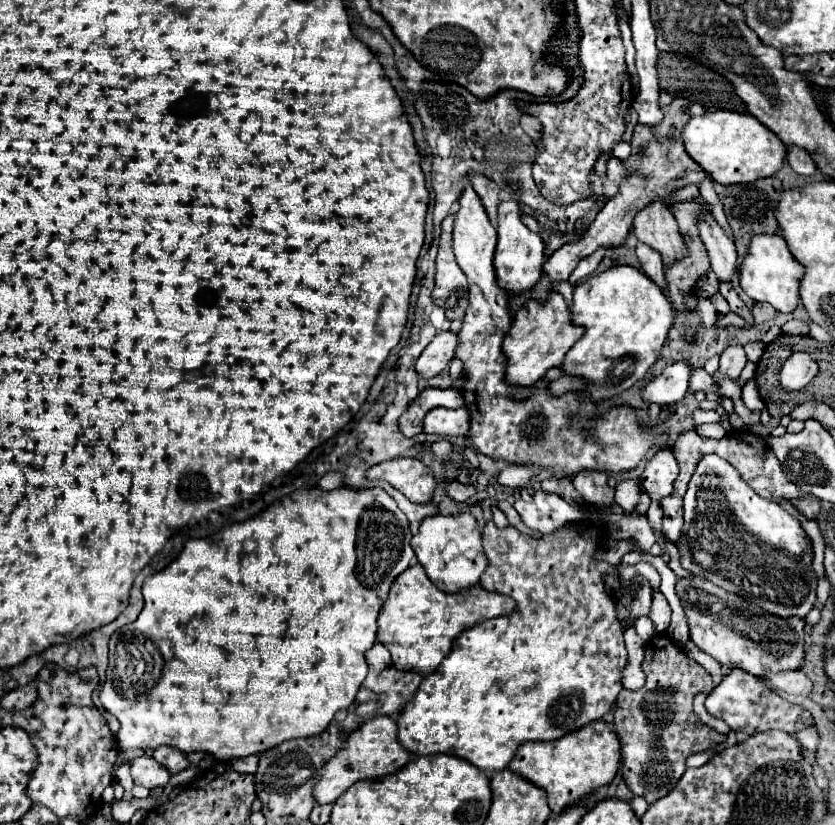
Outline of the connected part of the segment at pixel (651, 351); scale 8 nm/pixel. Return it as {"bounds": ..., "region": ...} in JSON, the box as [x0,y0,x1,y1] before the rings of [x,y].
{"bounds":[563,266,675,402],"region":[[[611,266],[603,274],[593,274],[577,284],[571,314],[573,322],[585,326],[587,332],[569,350],[563,368],[567,374],[591,380],[595,386],[587,388],[587,392],[597,402],[613,398],[645,378],[647,370],[659,360],[675,322],[669,298],[641,268],[633,266]]]}

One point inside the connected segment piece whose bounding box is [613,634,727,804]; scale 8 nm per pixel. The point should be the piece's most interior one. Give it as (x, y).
(657, 734)

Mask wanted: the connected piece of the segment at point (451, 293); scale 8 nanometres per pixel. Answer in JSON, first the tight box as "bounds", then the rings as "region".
{"bounds":[433,214,467,320],"region":[[[449,214],[443,220],[443,234],[439,242],[439,254],[437,254],[437,274],[435,274],[435,290],[433,290],[433,302],[441,306],[449,320],[463,318],[467,310],[467,276],[457,266],[455,254],[453,254],[453,222],[455,216]]]}

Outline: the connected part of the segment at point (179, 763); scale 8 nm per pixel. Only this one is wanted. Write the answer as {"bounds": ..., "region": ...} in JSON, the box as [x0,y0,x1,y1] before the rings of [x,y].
{"bounds":[153,746,191,774],"region":[[[159,746],[157,750],[153,750],[153,758],[157,758],[157,762],[161,762],[173,774],[191,766],[187,754],[181,750],[175,750],[173,746]]]}

